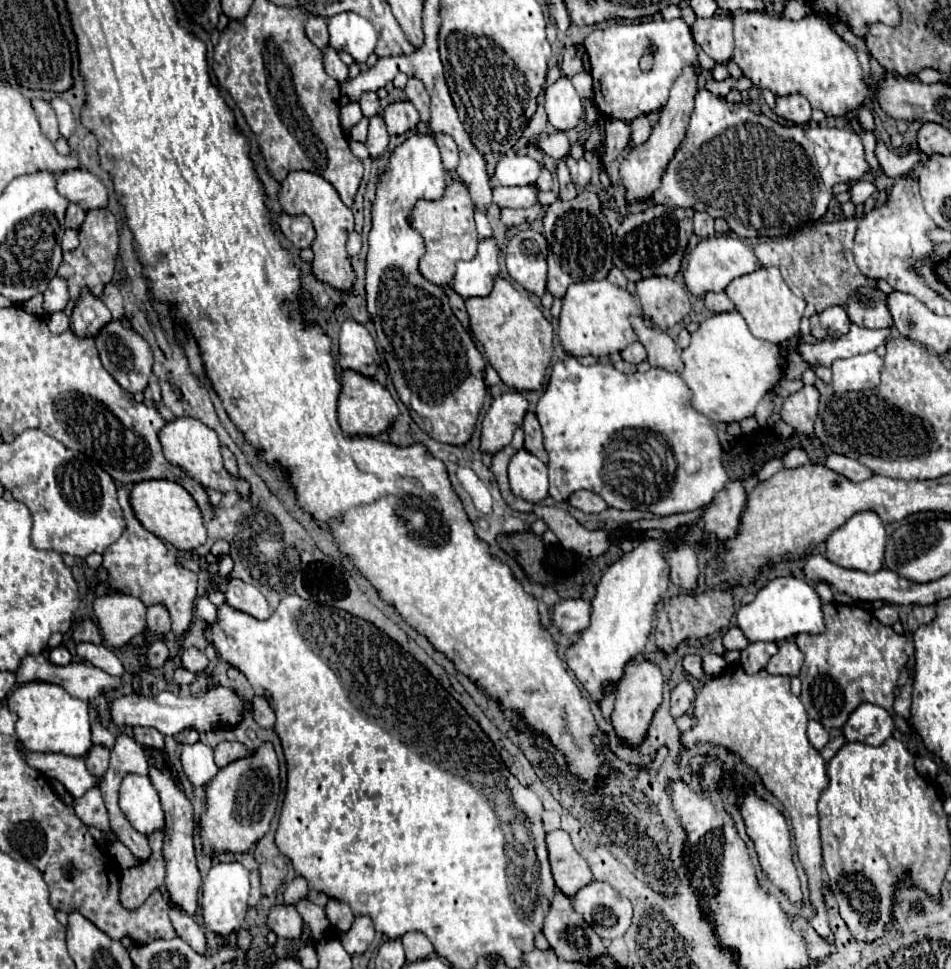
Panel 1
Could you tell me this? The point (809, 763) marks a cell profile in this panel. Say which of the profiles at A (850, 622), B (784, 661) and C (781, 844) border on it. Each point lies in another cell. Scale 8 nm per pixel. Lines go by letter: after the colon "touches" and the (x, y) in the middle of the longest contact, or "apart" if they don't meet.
A: touches (804, 707)
B: touches (775, 674)
C: touches (789, 827)

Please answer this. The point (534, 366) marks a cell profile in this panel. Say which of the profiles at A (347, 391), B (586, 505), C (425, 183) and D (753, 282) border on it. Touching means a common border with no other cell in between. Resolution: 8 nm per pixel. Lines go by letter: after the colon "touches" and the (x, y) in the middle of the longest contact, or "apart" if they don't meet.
A: apart
B: apart
C: touches (479, 349)
D: apart

